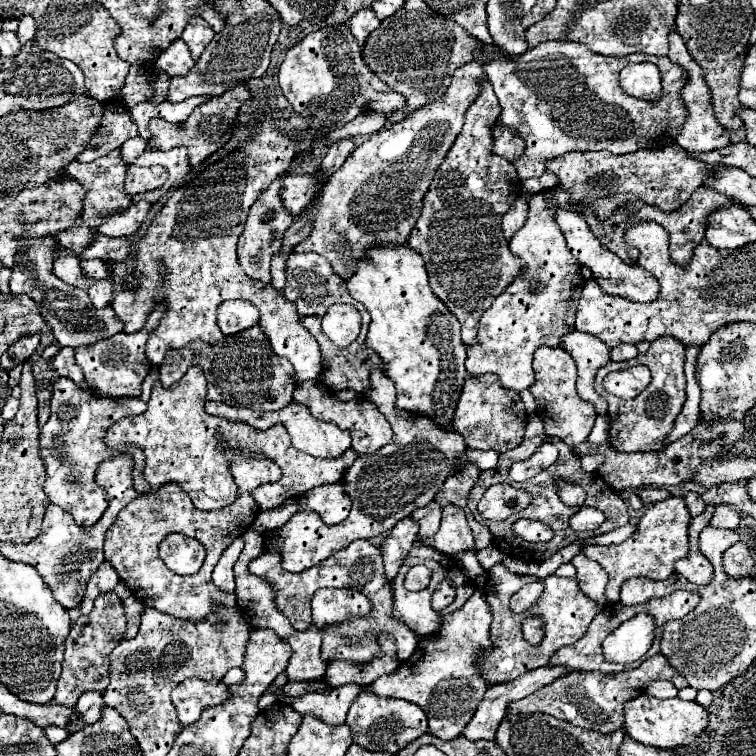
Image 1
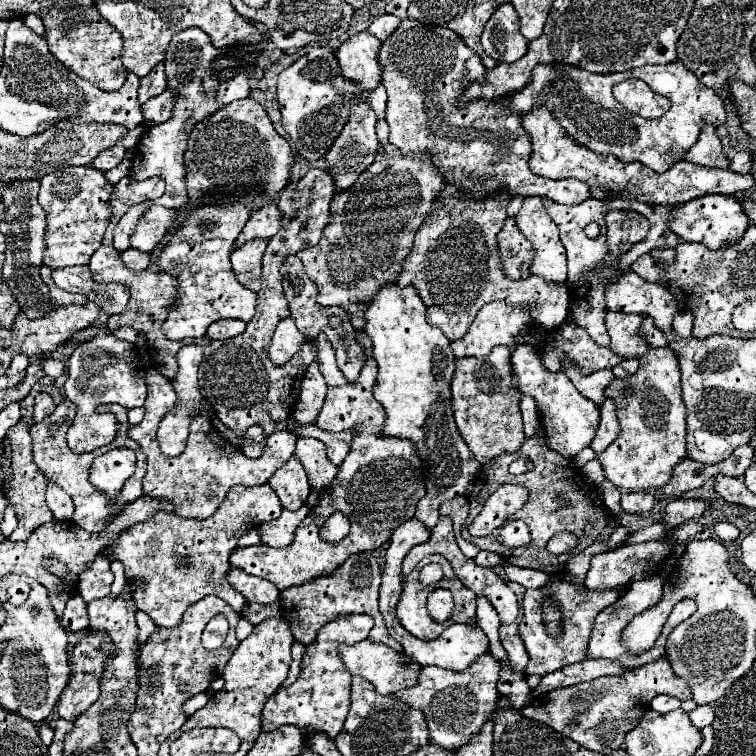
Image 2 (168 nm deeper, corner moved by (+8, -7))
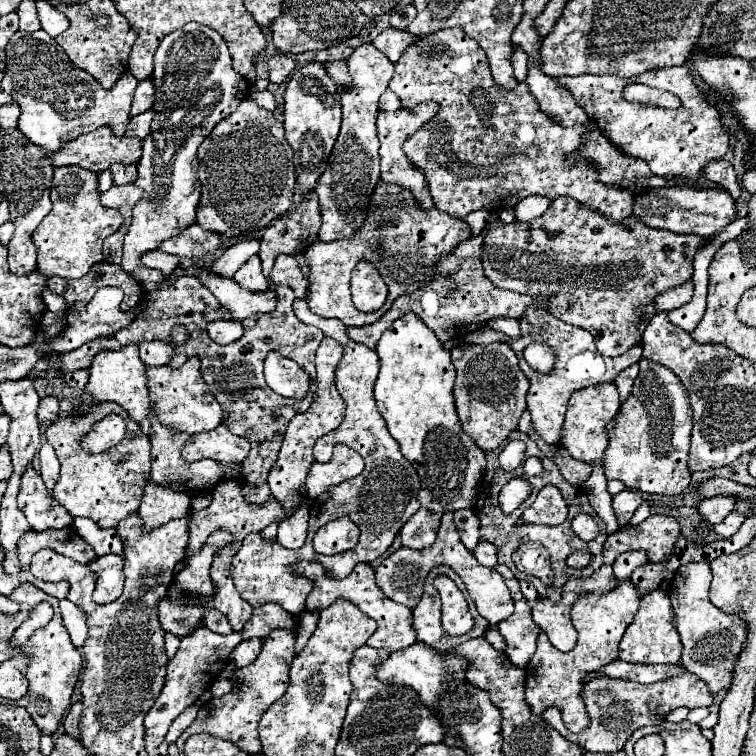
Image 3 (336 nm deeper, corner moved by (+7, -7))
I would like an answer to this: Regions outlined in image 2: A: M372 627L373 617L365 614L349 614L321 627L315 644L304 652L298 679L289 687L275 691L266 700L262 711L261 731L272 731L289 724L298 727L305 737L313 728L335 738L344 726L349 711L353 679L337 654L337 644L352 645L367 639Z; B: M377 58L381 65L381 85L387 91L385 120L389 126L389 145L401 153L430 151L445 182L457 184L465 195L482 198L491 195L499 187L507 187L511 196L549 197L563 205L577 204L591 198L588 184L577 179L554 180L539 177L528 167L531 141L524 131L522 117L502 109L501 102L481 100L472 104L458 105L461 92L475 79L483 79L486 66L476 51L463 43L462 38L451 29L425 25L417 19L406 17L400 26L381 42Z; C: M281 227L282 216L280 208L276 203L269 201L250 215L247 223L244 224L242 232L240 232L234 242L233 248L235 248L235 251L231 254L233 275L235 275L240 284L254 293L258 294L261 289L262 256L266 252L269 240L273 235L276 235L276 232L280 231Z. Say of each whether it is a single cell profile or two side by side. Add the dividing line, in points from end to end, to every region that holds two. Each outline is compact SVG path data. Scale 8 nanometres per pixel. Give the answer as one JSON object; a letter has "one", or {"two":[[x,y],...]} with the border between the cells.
{"A":"one","B":"one","C":{"two":[[269,239],[254,237],[248,241],[241,242],[235,248]]}}

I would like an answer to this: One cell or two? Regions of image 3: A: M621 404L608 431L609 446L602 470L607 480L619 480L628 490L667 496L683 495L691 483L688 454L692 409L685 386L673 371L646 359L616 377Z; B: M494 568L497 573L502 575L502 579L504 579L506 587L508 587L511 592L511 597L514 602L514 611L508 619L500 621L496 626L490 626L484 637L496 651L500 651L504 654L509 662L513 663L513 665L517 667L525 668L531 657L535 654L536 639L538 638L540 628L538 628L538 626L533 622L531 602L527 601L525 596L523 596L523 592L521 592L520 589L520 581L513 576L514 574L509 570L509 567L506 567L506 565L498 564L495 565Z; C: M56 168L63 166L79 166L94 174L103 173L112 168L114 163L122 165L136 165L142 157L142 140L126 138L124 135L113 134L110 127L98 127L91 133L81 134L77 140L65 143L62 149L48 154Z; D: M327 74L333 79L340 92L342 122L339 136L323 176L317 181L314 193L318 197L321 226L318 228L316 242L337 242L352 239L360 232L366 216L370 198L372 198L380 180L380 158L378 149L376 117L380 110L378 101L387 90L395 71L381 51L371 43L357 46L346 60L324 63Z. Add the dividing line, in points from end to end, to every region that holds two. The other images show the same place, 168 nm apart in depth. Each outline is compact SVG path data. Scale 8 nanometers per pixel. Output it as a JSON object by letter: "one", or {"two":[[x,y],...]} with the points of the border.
{"A":{"two":[[638,364],[639,370],[634,378],[630,392],[621,401]]},"B":{"two":[[496,625],[497,631],[506,643],[504,653]]},"C":"one","D":{"two":[[346,60],[351,82],[347,89],[340,92]]}}

